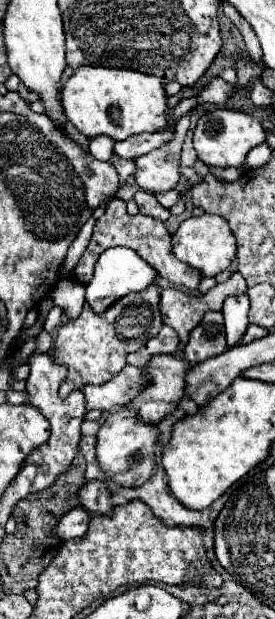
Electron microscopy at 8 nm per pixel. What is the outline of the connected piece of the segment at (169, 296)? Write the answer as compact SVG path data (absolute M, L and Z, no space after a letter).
M235 272L223 284L215 286L203 296L191 296L175 288L163 290L161 292L163 324L175 328L175 332L179 334L179 340L185 344L189 338L189 332L201 322L205 312L221 310L225 294L235 294L245 290L247 290L245 278L239 272Z

